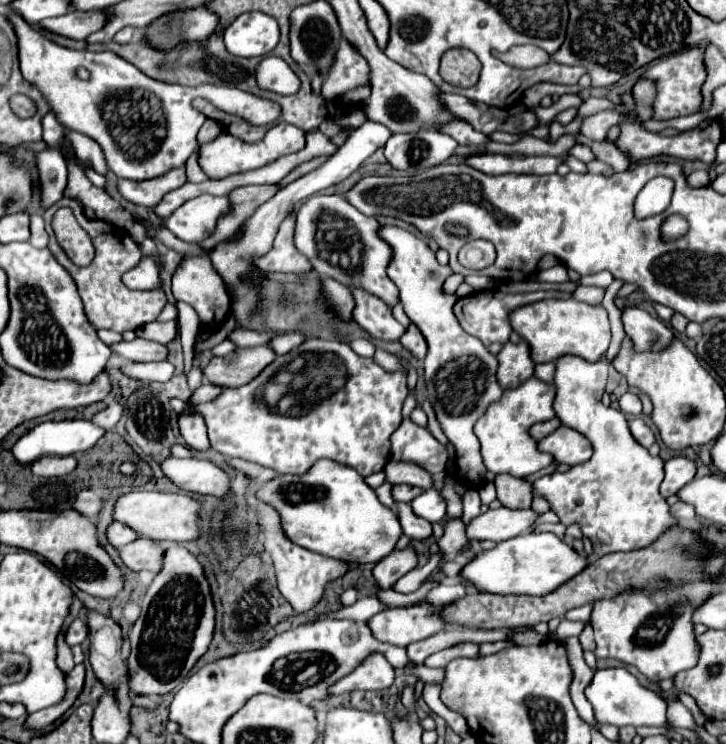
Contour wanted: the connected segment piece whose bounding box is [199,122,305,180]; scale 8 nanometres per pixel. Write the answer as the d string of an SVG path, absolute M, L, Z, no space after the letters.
M283 122L275 124L265 134L265 138L259 144L247 144L247 142L231 136L229 132L221 132L215 140L205 142L205 144L199 146L199 164L201 164L201 170L209 178L219 180L219 178L227 178L231 174L239 174L239 172L249 172L249 170L263 168L265 164L271 164L273 160L277 160L281 156L299 152L303 146L305 146L305 134L299 128L289 126L289 124L283 124Z

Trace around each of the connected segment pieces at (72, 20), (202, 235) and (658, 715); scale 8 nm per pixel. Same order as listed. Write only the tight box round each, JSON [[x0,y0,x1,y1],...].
[[41,10,109,40],[165,194,229,242],[585,666,667,726]]

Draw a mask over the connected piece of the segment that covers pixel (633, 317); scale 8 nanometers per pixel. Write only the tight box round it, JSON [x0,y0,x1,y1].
[621,306,673,352]

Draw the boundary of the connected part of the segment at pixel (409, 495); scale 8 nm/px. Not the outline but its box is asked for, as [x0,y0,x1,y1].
[393,484,421,502]

